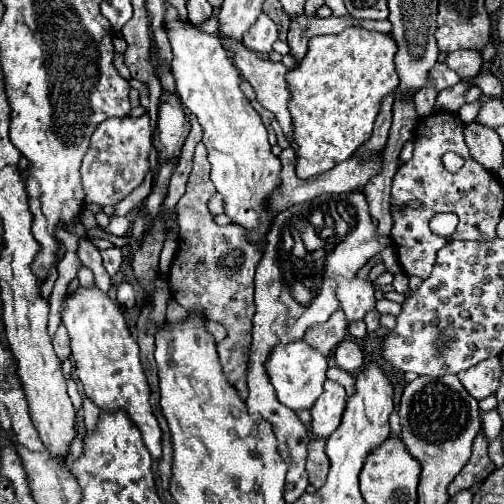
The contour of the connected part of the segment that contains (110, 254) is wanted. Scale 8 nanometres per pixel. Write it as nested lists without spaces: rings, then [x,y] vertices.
[[[110,247],[110,249],[106,249],[106,251],[100,251],[100,255],[102,255],[102,259],[104,259],[104,267],[106,267],[106,271],[110,273],[110,277],[116,275],[116,273],[120,271],[120,267],[122,267],[122,261],[124,261],[122,249],[120,249],[120,247]]]

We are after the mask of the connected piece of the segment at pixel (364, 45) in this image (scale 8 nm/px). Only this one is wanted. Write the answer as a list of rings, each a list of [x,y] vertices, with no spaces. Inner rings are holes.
[[[348,27],[338,35],[320,35],[310,39],[308,53],[296,65],[296,69],[286,75],[286,83],[290,87],[290,115],[294,125],[294,141],[298,145],[296,175],[300,179],[308,179],[332,169],[340,161],[346,161],[350,155],[354,155],[356,149],[362,147],[366,139],[370,139],[370,131],[380,111],[382,97],[398,87],[394,55],[396,43],[390,35],[368,31],[362,27]]]

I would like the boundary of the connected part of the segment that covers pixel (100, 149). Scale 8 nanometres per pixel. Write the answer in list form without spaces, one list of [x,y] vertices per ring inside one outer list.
[[[150,115],[142,117],[120,117],[106,119],[98,125],[92,135],[90,149],[82,161],[82,185],[86,191],[84,203],[96,205],[118,205],[124,197],[128,197],[138,185],[142,185],[148,169],[150,169],[150,147],[152,147],[152,127]]]

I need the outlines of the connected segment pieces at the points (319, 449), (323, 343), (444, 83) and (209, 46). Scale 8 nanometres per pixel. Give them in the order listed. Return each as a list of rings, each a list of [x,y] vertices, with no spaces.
[[[314,439],[308,443],[308,463],[306,463],[306,471],[310,475],[310,483],[320,489],[326,483],[326,475],[330,469],[330,461],[328,455],[324,451],[326,443],[322,439]]]
[[[336,309],[326,323],[310,327],[310,329],[306,331],[304,339],[306,339],[306,343],[310,343],[310,345],[312,345],[314,349],[318,349],[320,353],[330,355],[330,351],[344,341],[344,337],[346,337],[346,327],[348,327],[348,321],[346,321],[346,317],[342,315],[342,309]]]
[[[436,63],[436,65],[432,67],[432,71],[430,71],[430,77],[434,79],[438,91],[442,91],[442,89],[446,89],[446,87],[452,87],[452,85],[456,85],[456,83],[460,81],[458,73],[452,71],[450,67],[446,67],[446,63]]]
[[[166,3],[164,27],[172,45],[170,71],[176,79],[176,91],[186,109],[196,115],[202,125],[202,143],[208,149],[212,165],[210,179],[216,185],[216,191],[224,197],[226,215],[234,223],[246,227],[252,241],[262,243],[274,219],[274,215],[266,211],[266,199],[280,181],[280,161],[270,153],[266,127],[252,103],[244,97],[240,89],[240,71],[234,67],[216,33],[206,33],[198,25],[180,17],[178,9],[170,3]]]

